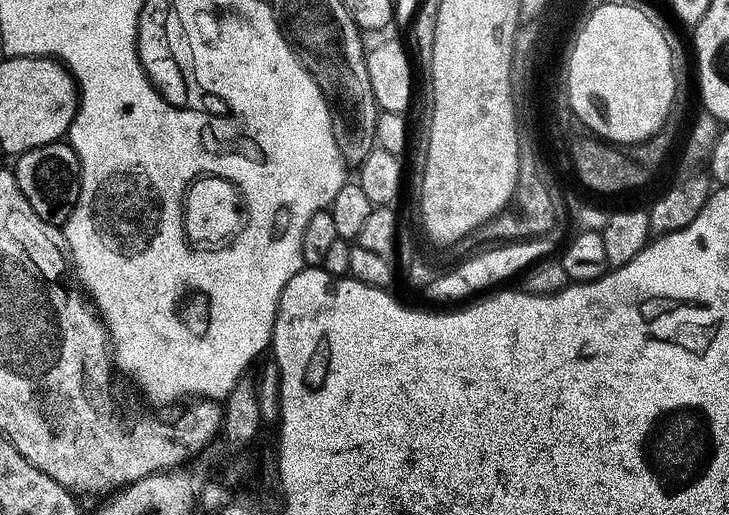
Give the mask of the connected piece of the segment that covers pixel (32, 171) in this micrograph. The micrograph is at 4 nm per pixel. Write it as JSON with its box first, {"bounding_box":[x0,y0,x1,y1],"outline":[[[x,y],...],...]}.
{"bounding_box":[15,142,82,229],"outline":[[[61,142],[42,146],[38,150],[30,150],[19,156],[15,164],[16,181],[22,194],[26,194],[26,202],[30,202],[30,206],[34,206],[34,214],[38,214],[38,218],[42,218],[42,222],[63,229],[76,212],[80,197],[82,166],[71,143]]]}

